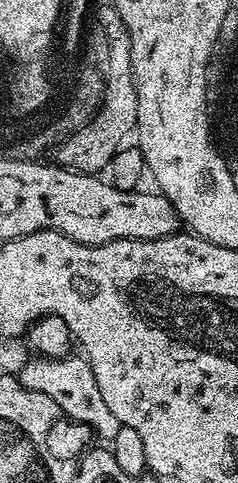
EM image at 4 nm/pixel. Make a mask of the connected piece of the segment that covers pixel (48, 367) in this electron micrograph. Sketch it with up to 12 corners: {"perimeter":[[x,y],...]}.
{"perimeter":[[82,355],[17,370],[29,391],[110,443],[120,424]]}

